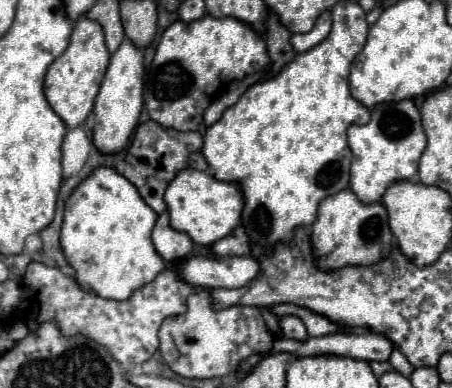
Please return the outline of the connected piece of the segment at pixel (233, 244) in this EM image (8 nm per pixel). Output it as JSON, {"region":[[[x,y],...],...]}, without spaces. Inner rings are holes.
{"region":[[[236,227],[230,235],[226,235],[224,239],[216,241],[210,245],[210,251],[218,257],[234,257],[234,255],[248,255],[250,247],[248,247],[248,239],[242,227]]]}

